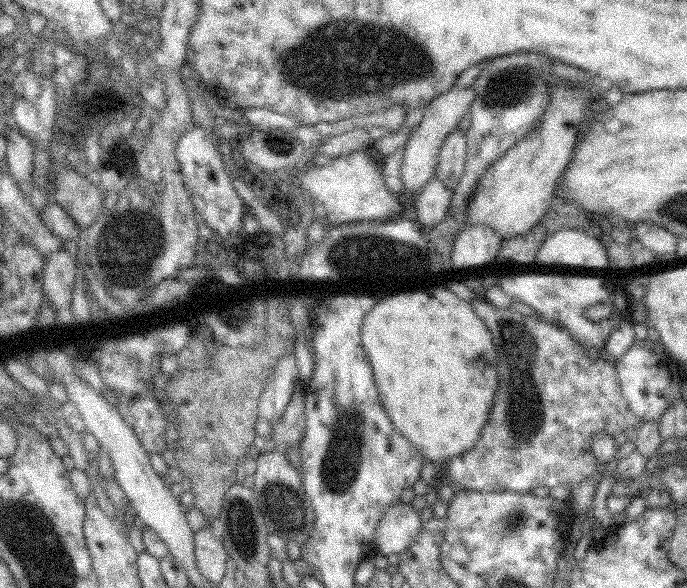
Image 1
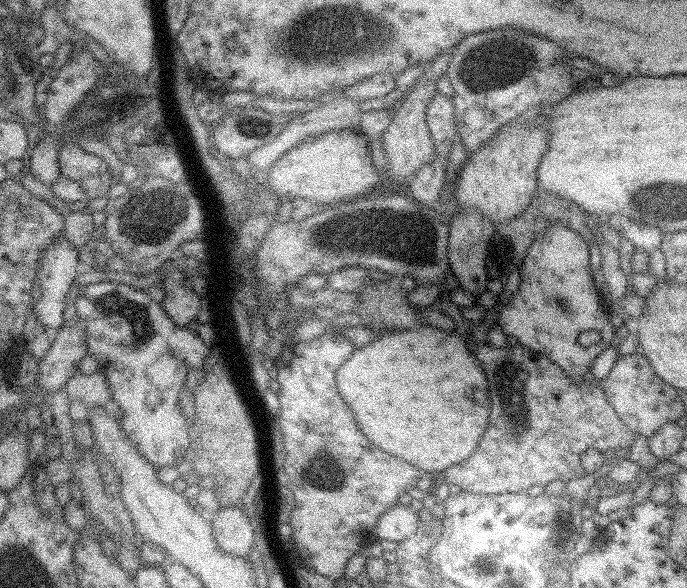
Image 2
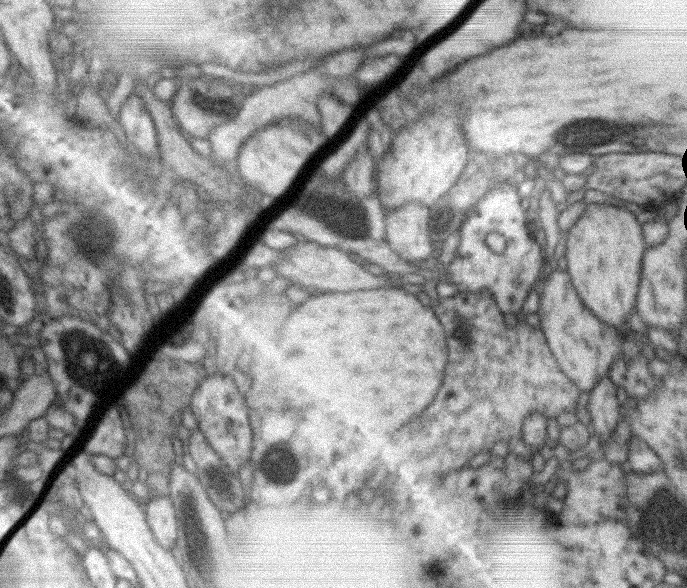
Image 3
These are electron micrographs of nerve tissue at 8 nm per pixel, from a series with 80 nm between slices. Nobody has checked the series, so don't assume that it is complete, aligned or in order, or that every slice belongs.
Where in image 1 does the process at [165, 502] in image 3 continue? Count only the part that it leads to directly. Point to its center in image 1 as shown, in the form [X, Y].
[210, 553]

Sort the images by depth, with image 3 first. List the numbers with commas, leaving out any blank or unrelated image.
3, 2, 1

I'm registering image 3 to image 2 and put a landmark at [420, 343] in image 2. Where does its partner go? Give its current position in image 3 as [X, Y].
[372, 298]

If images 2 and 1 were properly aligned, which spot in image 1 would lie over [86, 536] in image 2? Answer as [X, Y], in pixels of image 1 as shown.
[90, 506]

